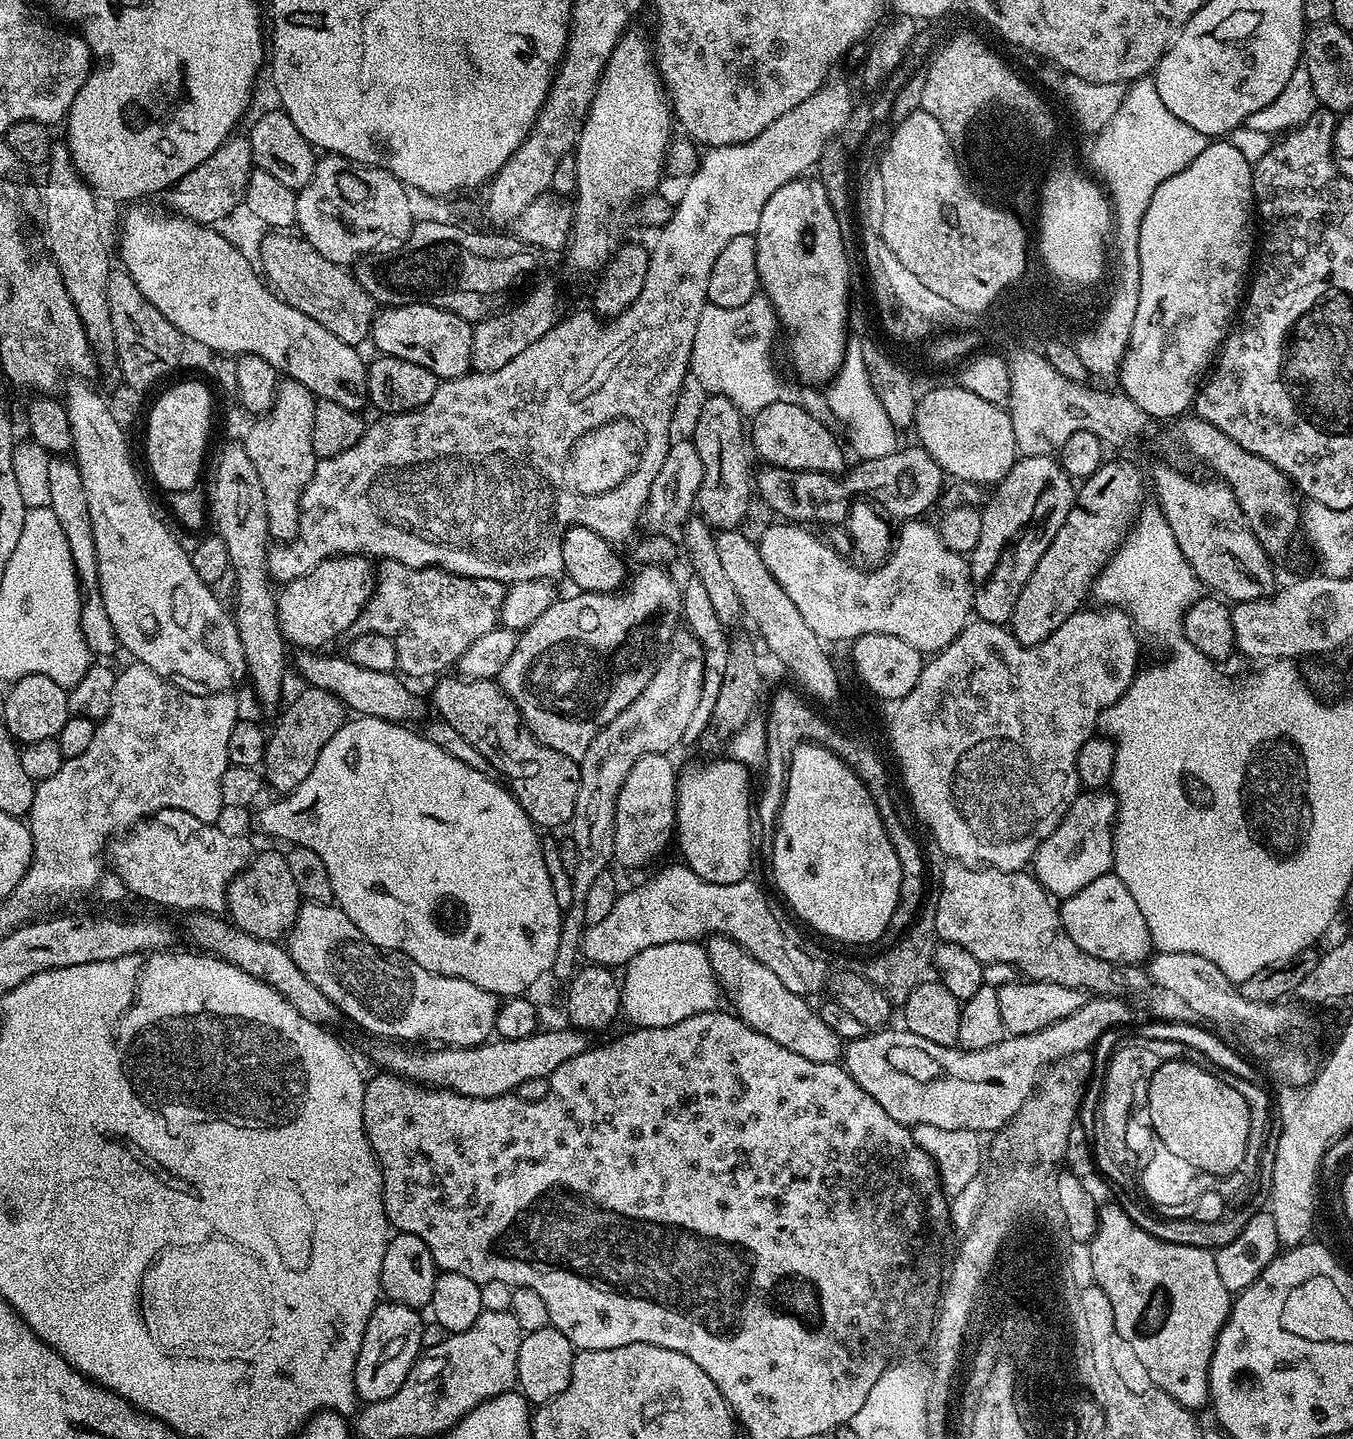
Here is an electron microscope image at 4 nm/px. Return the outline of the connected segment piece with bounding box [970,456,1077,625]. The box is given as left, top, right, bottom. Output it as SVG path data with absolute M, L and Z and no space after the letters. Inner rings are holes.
M1026 456L1017 459L1015 466L995 485L992 501L983 507L982 534L978 537L978 546L970 554L972 599L977 617L991 624L1007 625L1014 614L1014 602L1018 602L1018 594L1022 594L1022 586L1026 586L1026 578L1038 566L1038 558L1046 554L1050 542L1054 542L1054 534L1066 522L1066 514L1070 514L1072 504L1076 500L1077 489L1071 476L1067 476L1059 459L1052 456Z

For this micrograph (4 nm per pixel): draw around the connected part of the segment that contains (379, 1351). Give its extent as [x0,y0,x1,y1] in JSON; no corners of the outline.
[354,1302,425,1405]

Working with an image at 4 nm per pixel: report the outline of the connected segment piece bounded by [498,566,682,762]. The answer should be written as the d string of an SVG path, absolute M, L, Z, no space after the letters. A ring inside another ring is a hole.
M644 566L644 569L636 577L627 581L623 590L610 592L580 592L576 596L557 598L550 606L550 610L544 611L529 628L525 628L519 633L514 654L510 656L506 666L502 666L498 677L498 683L504 689L504 693L516 703L516 709L522 714L522 718L528 723L529 730L536 735L546 746L558 750L558 754L566 754L566 758L579 762L586 750L590 747L590 742L594 741L598 732L614 721L626 710L635 699L646 689L646 684L654 676L656 668L660 664L661 657L669 649L672 635L678 629L682 620L682 588L676 580L667 572L664 566Z

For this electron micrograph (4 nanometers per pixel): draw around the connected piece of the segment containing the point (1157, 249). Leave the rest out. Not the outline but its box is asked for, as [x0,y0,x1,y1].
[1118,138,1258,421]

